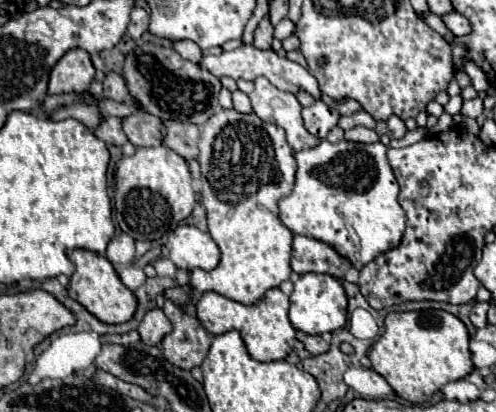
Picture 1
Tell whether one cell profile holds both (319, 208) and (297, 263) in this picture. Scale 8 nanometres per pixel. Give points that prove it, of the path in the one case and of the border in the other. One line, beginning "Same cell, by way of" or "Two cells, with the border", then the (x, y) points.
Two cells, with the border (294, 235), (310, 236), (333, 245), (333, 248), (339, 254), (342, 254), (351, 261), (352, 266)

